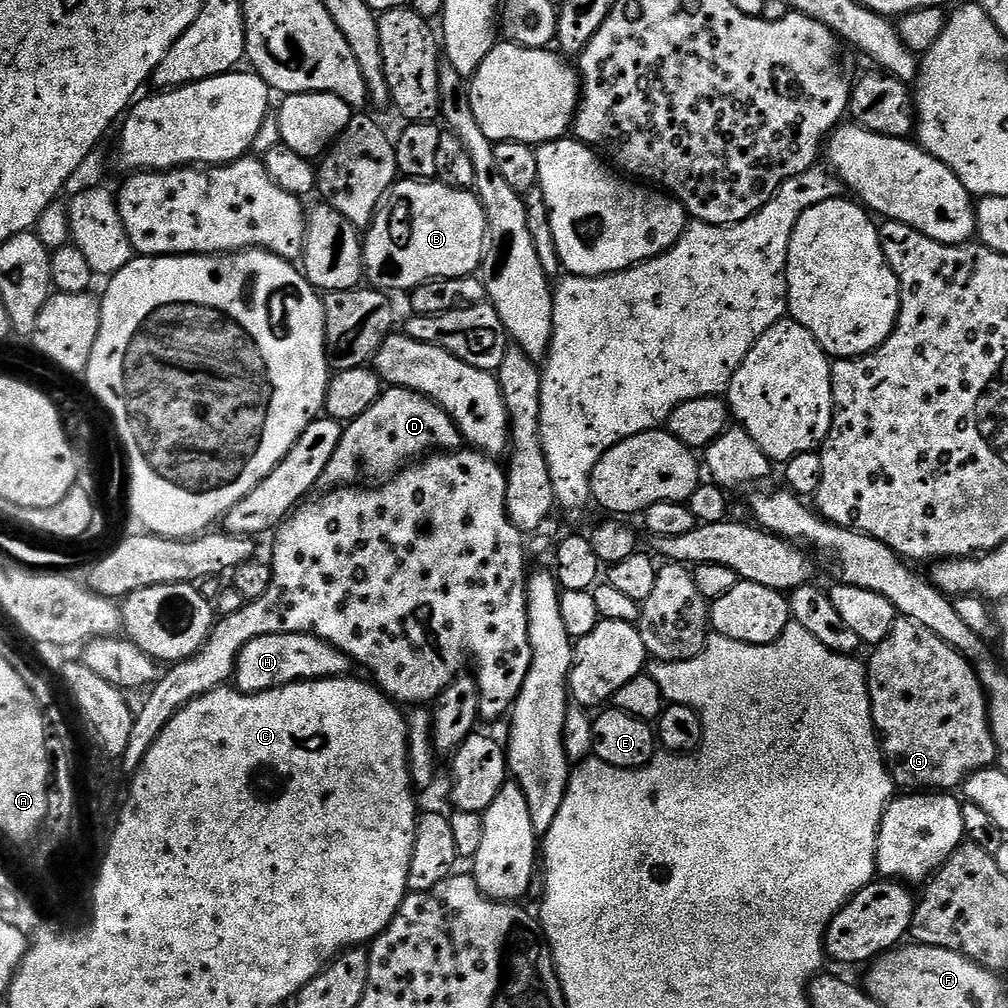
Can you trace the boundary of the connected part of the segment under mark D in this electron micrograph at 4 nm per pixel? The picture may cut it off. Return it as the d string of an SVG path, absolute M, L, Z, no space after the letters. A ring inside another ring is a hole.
M385 387L377 400L373 402L356 420L350 420L342 434L342 442L338 442L338 450L334 450L334 458L330 458L326 470L322 470L319 487L324 490L347 488L349 486L379 486L393 480L403 468L408 467L417 458L437 450L456 450L461 447L462 437L456 423L448 417L440 405L414 390Z

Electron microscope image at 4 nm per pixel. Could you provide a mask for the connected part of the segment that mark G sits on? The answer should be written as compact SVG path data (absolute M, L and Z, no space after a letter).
M907 618L897 619L896 625L886 634L882 643L871 649L872 657L867 657L866 667L868 669L868 693L872 703L872 721L879 733L884 762L888 765L888 773L892 775L893 785L900 790L956 790L963 785L969 776L979 772L981 768L990 768L997 763L996 743L992 737L992 727L988 721L988 699L984 696L984 688L976 671L970 666L970 662L958 650L954 650L938 634L934 634L926 626Z

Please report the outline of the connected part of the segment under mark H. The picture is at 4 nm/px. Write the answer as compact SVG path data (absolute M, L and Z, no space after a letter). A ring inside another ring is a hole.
M309 632L266 634L246 644L236 660L234 684L242 692L265 692L300 680L334 680L349 675L348 655Z

